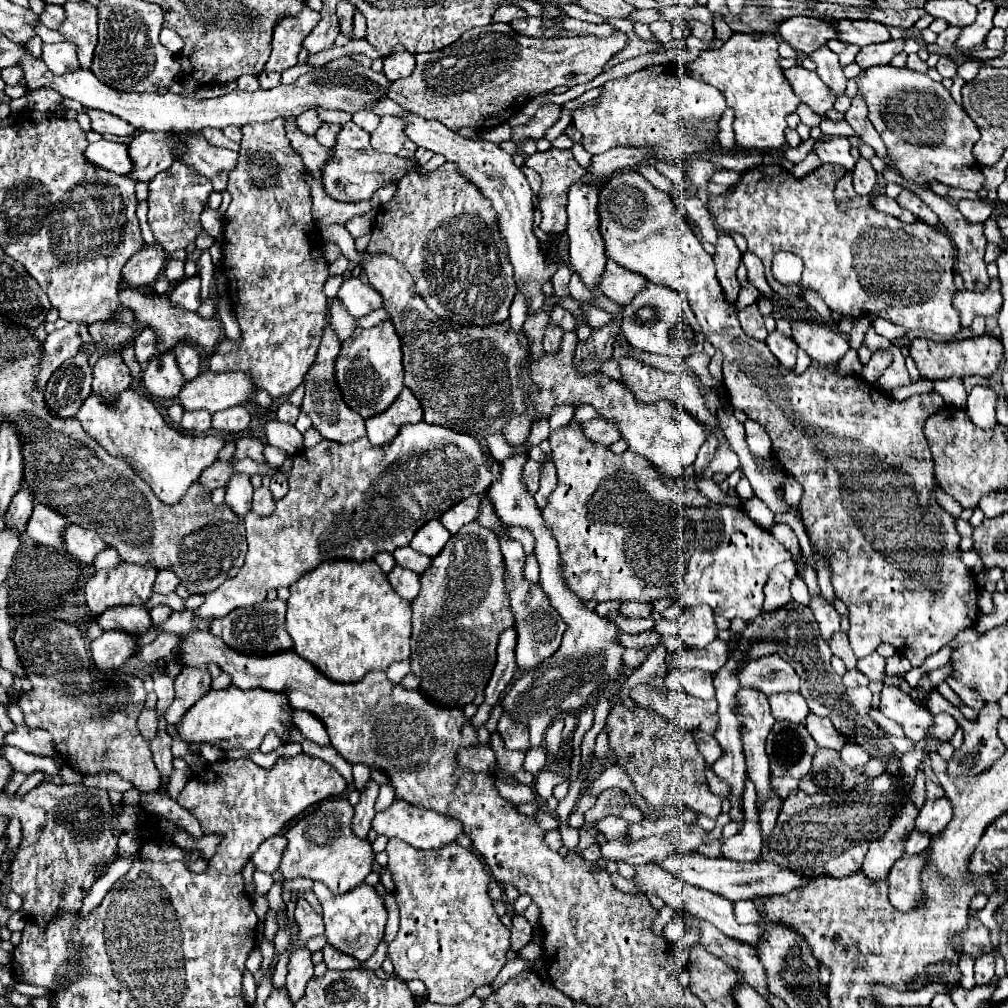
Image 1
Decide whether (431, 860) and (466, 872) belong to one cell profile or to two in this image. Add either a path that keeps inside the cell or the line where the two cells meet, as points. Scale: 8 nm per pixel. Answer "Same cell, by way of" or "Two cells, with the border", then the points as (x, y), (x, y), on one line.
Same cell, by way of (449, 878)

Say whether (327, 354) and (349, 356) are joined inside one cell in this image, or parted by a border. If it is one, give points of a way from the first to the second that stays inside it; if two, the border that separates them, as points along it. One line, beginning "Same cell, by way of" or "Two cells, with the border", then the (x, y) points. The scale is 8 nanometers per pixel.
Two cells, with the border (342, 341), (341, 351), (339, 356), (337, 356), (337, 363), (335, 364), (335, 378), (345, 402), (356, 411)

